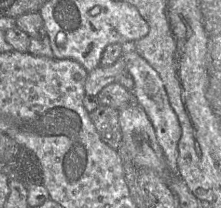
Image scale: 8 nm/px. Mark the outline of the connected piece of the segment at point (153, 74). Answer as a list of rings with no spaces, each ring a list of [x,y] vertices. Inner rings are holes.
[[[134,45],[126,46],[122,56],[126,62],[126,70],[134,79],[133,95],[136,103],[139,104],[147,116],[156,132],[156,137],[161,146],[167,161],[169,171],[173,175],[178,175],[178,143],[181,137],[181,127],[178,117],[173,110],[164,83],[159,73],[134,49]]]

